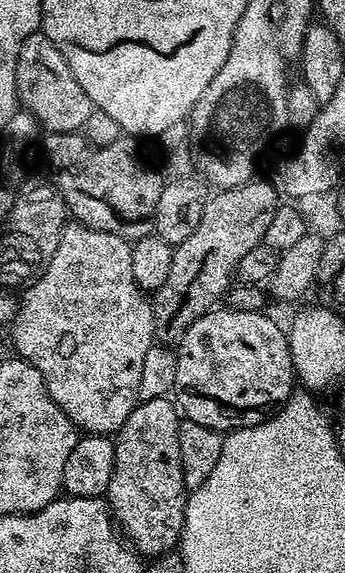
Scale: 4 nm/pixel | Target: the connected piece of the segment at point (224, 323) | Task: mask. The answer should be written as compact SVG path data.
M209 309L190 321L181 343L175 346L177 363L171 394L188 421L218 432L228 432L264 422L266 412L284 406L295 393L295 375L288 333L272 323L265 312L219 309Z

